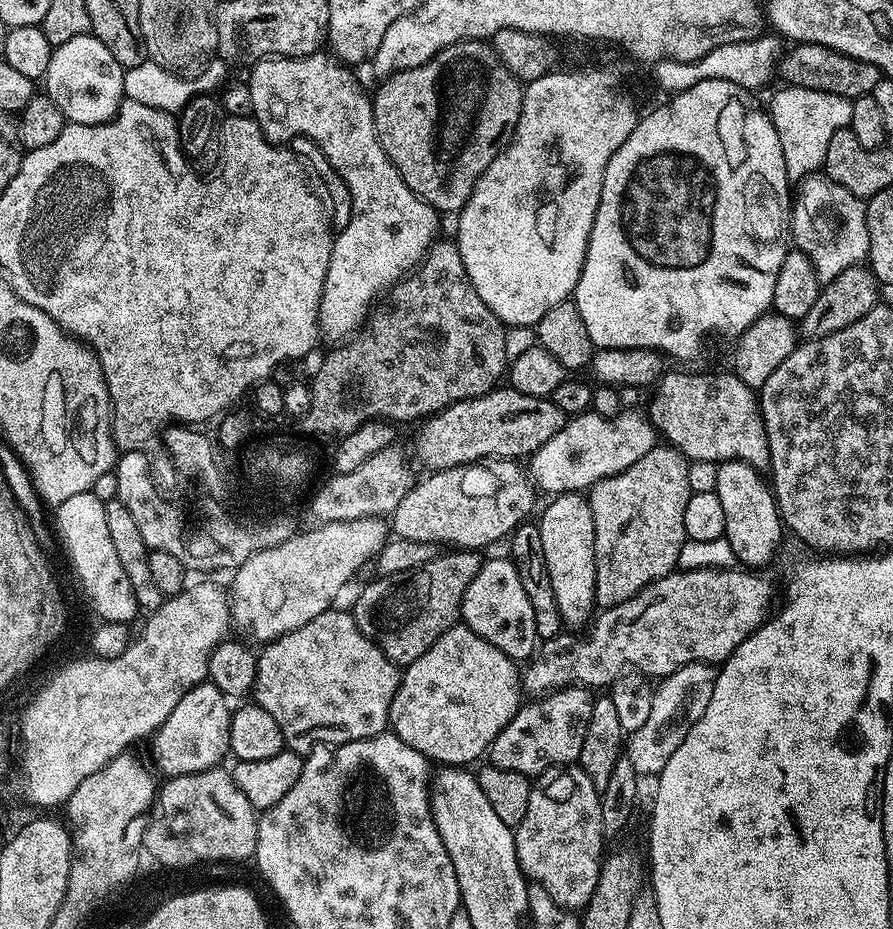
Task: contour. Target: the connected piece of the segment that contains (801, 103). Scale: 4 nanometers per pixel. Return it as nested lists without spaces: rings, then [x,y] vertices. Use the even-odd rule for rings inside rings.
[[[791,86],[781,89],[781,92],[772,96],[770,115],[774,130],[778,134],[778,142],[782,142],[782,158],[786,158],[788,179],[799,182],[823,169],[826,146],[830,146],[830,138],[834,138],[838,130],[847,128],[852,123],[852,101],[822,90]]]

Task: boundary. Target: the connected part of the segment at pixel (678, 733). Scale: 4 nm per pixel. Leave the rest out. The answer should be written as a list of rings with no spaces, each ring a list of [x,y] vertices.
[[[696,661],[680,667],[657,683],[653,689],[650,713],[645,724],[627,737],[624,746],[626,759],[634,766],[637,775],[656,776],[665,768],[670,755],[682,744],[682,738],[688,732],[689,726],[706,712],[717,674],[715,665]]]

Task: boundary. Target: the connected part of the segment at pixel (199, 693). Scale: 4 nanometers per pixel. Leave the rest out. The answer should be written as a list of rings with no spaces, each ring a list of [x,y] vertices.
[[[210,682],[194,686],[189,692],[182,694],[178,706],[170,710],[170,718],[166,718],[166,722],[162,722],[162,726],[151,737],[151,763],[155,771],[165,772],[163,775],[171,778],[221,767],[225,763],[224,755],[227,757],[230,752],[233,709],[228,708],[228,704],[229,697],[224,696],[222,690],[218,690],[218,686]]]

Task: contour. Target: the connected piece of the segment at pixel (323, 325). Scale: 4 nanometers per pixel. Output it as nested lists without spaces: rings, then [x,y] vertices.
[[[319,51],[312,56],[265,58],[255,61],[251,68],[252,77],[247,77],[246,83],[252,99],[252,116],[263,130],[264,137],[269,142],[288,142],[284,140],[292,140],[295,136],[313,140],[320,147],[321,154],[328,159],[329,166],[348,187],[348,196],[352,199],[352,217],[341,232],[335,233],[332,241],[330,266],[326,270],[326,282],[320,299],[318,328],[328,336],[355,333],[369,319],[370,309],[378,298],[405,279],[428,255],[429,248],[437,243],[436,231],[440,228],[441,213],[421,196],[414,194],[410,186],[406,186],[402,174],[376,141],[369,93],[364,93],[351,67],[345,66],[335,56]]]

